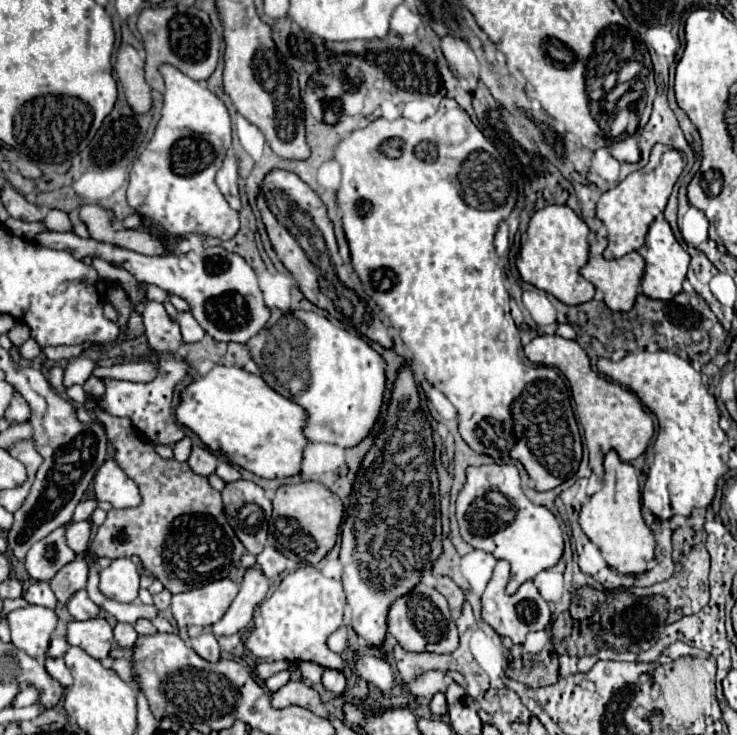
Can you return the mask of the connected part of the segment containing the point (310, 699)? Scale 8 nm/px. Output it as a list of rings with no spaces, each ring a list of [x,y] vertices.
[[[292,678],[288,684],[284,684],[278,692],[272,694],[272,706],[274,708],[284,708],[284,706],[290,706],[290,704],[308,708],[316,716],[328,716],[326,708],[322,706],[318,692],[308,682],[304,682],[300,678]]]

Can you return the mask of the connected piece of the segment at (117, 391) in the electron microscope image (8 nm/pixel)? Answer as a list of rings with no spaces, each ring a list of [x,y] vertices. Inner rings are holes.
[[[148,302],[146,310],[142,312],[144,316],[144,326],[146,326],[146,340],[148,348],[156,354],[158,358],[158,374],[150,382],[130,382],[130,380],[114,380],[114,378],[104,378],[106,392],[100,396],[100,406],[112,414],[112,416],[124,416],[130,418],[134,428],[140,430],[144,436],[148,436],[150,442],[174,446],[178,440],[184,438],[184,430],[176,422],[172,414],[172,398],[174,398],[174,388],[176,384],[190,374],[190,362],[180,356],[180,348],[184,344],[180,326],[176,320],[168,316],[164,306],[160,302]]]

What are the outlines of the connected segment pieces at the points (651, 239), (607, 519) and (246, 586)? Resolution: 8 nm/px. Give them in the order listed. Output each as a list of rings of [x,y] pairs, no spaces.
[[[656,220],[652,222],[648,234],[646,234],[646,244],[638,250],[638,254],[646,262],[646,272],[642,278],[642,294],[654,300],[672,300],[676,294],[682,292],[682,284],[686,280],[686,270],[690,264],[690,254],[680,246],[676,240],[670,224],[666,220]]]
[[[614,450],[608,452],[604,458],[602,490],[590,496],[590,500],[582,506],[580,526],[584,534],[600,548],[608,566],[628,576],[644,574],[648,562],[654,558],[654,536],[644,524],[640,508],[640,484],[634,466],[620,460]]]
[[[258,566],[250,568],[246,572],[242,588],[240,588],[238,596],[234,598],[234,602],[230,604],[228,612],[222,616],[222,620],[218,620],[216,624],[212,624],[204,630],[212,630],[212,634],[216,634],[216,636],[238,634],[252,620],[254,610],[264,600],[268,588],[270,588],[270,584],[268,584],[266,576],[262,574],[262,570]]]

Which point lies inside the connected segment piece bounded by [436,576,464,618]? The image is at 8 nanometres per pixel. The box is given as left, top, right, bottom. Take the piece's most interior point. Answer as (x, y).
(455, 596)

